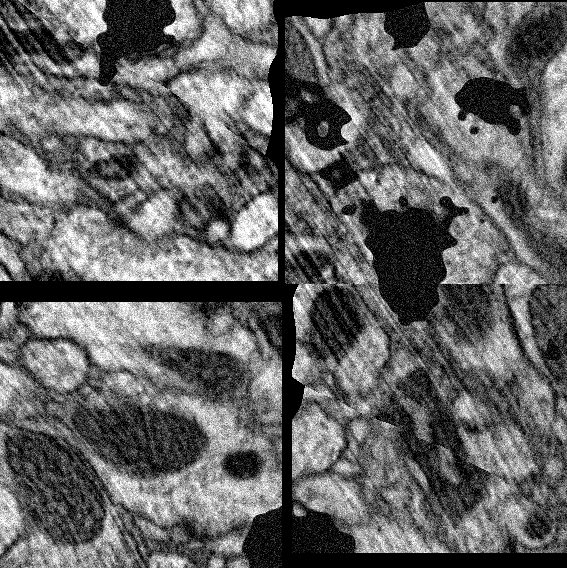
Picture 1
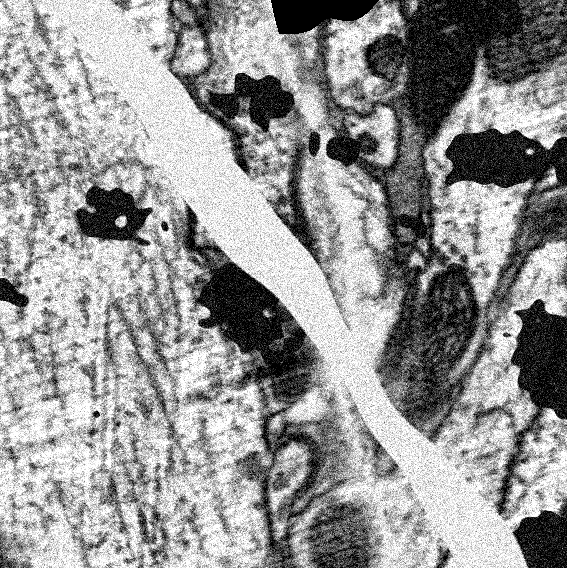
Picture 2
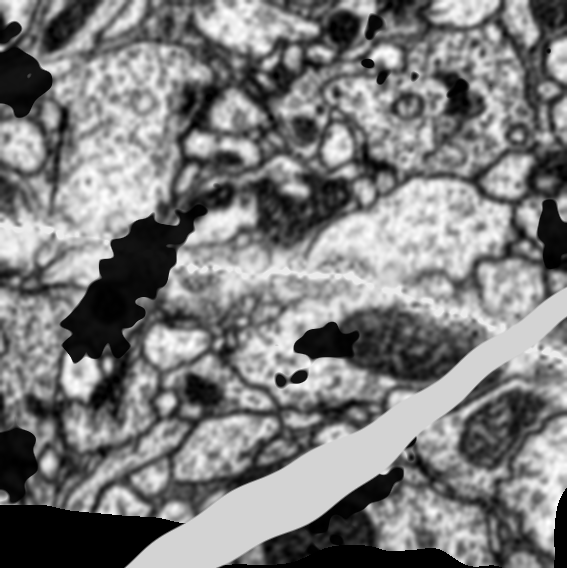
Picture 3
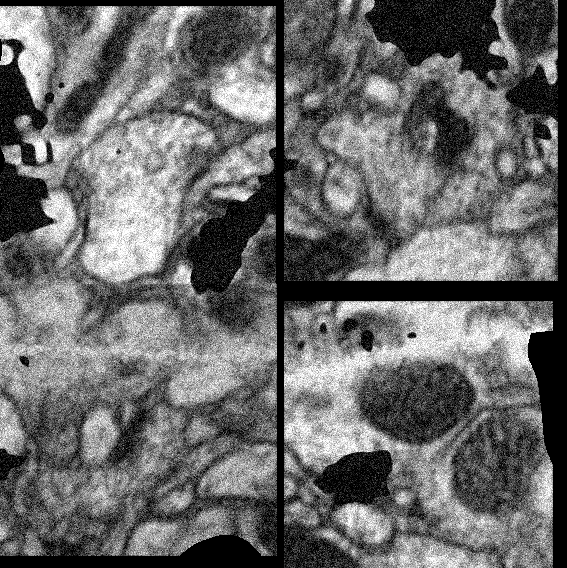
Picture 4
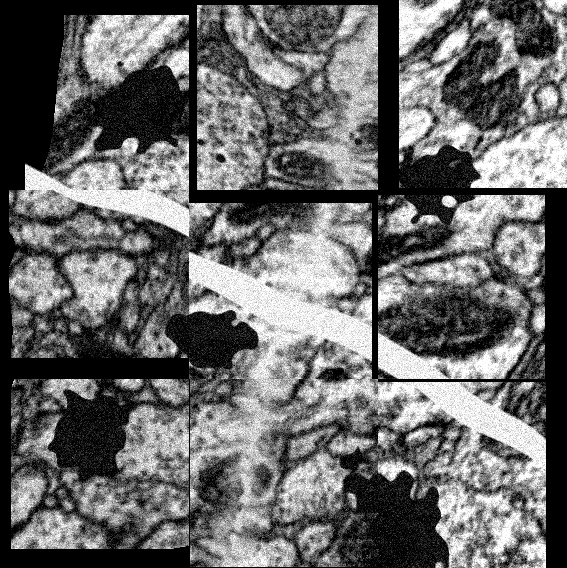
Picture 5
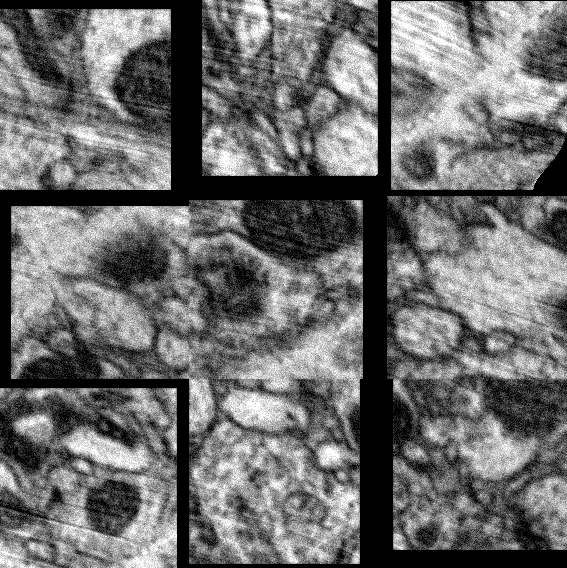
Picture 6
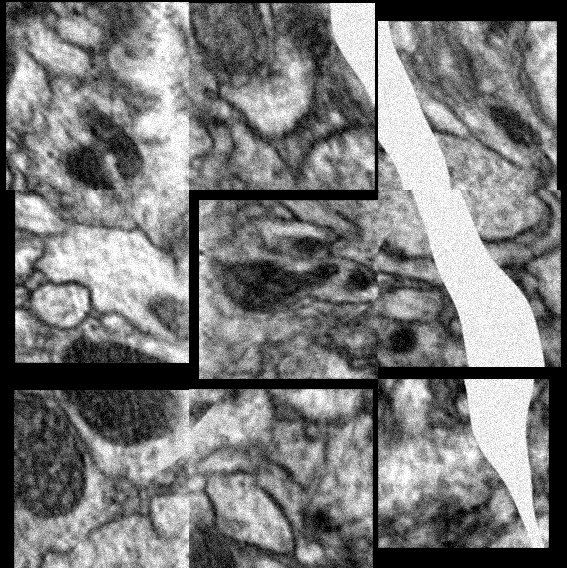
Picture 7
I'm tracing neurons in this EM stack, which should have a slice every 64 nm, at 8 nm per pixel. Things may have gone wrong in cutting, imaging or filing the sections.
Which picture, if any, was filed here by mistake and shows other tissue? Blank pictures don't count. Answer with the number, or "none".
2

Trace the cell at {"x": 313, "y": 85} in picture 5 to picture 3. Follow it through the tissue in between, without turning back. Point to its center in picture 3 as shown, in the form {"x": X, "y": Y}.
{"x": 316, "y": 55}

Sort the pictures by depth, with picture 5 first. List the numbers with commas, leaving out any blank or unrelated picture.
5, 1, 7, 4, 3, 6

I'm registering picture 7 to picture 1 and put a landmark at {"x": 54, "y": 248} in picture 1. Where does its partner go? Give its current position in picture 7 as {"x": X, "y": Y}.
{"x": 321, "y": 476}

